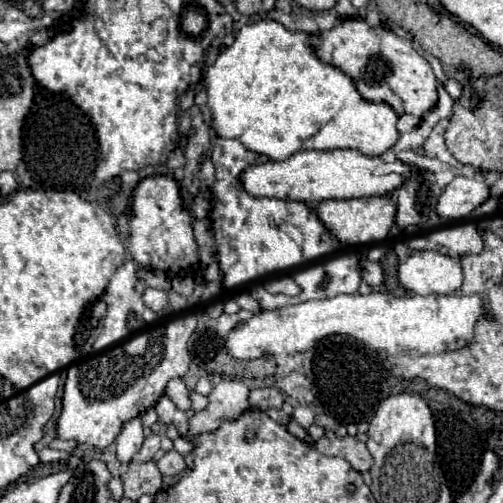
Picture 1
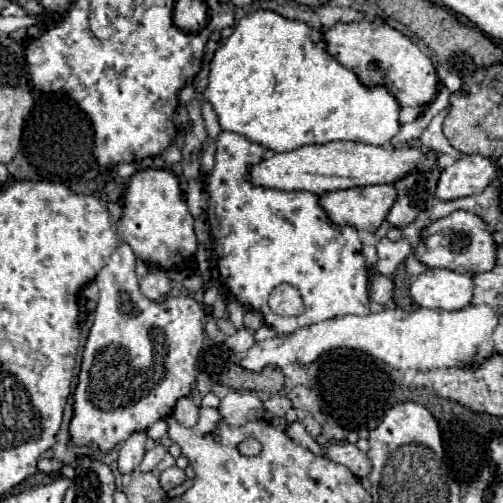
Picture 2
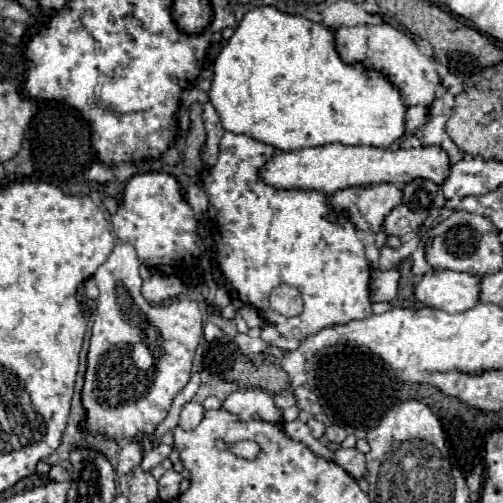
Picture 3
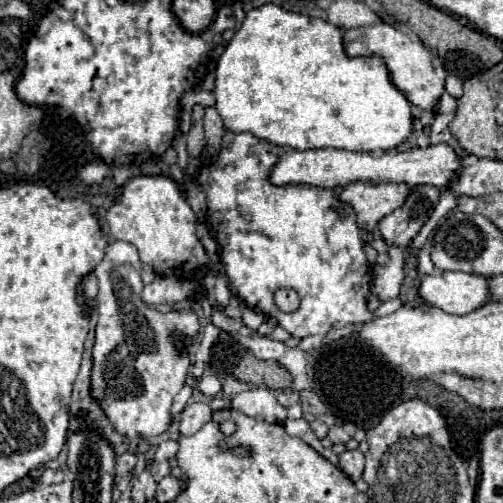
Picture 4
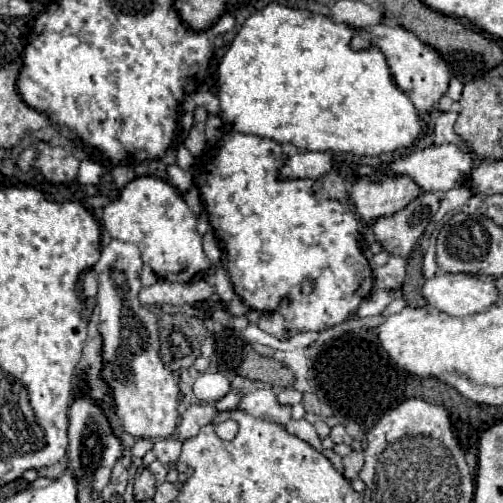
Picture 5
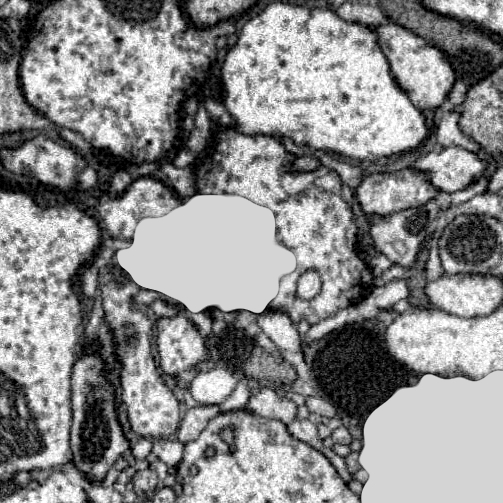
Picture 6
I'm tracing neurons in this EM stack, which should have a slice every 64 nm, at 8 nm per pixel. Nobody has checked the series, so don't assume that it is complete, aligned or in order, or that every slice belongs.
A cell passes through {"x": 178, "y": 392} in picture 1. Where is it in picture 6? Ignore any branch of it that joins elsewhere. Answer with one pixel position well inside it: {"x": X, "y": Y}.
{"x": 195, "y": 421}

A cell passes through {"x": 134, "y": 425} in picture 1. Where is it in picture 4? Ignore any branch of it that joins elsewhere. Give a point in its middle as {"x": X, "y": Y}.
{"x": 125, "y": 464}

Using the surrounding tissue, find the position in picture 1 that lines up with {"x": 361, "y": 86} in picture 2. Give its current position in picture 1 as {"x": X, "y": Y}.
{"x": 364, "y": 93}

